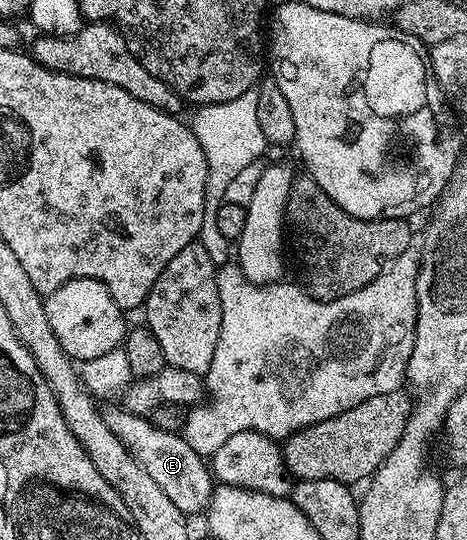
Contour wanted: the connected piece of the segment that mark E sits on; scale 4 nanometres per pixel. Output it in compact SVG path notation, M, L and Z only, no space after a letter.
M122 405L103 408L102 414L110 433L114 433L114 437L118 437L122 445L126 445L134 461L142 465L162 489L162 493L174 503L175 508L185 515L201 514L207 508L214 490L214 479L207 462L201 455L194 453L190 445L186 445L183 434L158 429L151 418L130 413Z

